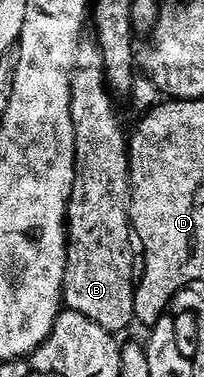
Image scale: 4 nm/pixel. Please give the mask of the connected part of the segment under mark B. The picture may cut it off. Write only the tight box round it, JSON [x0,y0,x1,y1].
[62,42,144,334]

